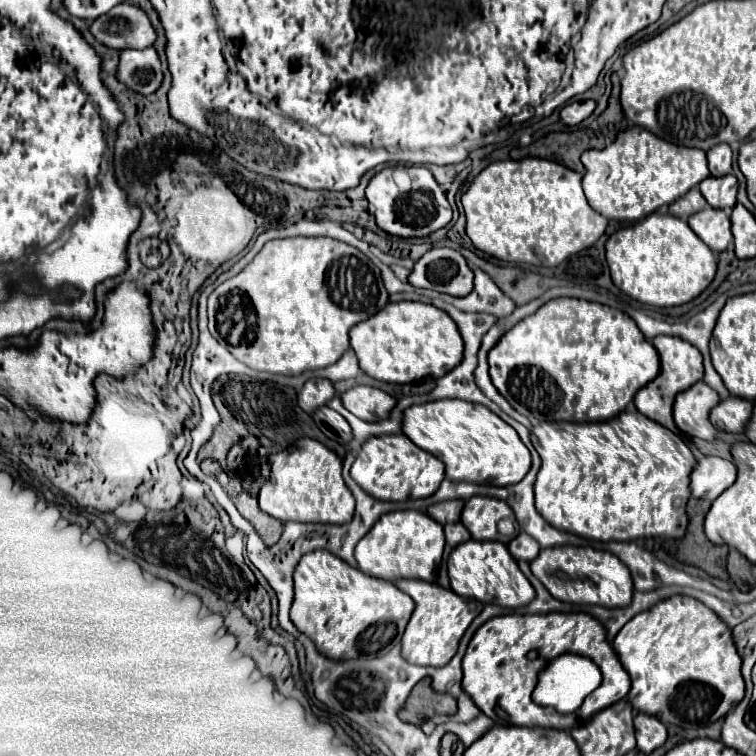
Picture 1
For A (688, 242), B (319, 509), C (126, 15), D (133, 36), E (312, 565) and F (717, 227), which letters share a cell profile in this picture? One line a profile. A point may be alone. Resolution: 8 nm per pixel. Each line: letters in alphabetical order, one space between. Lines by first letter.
A
B
C D
E
F

